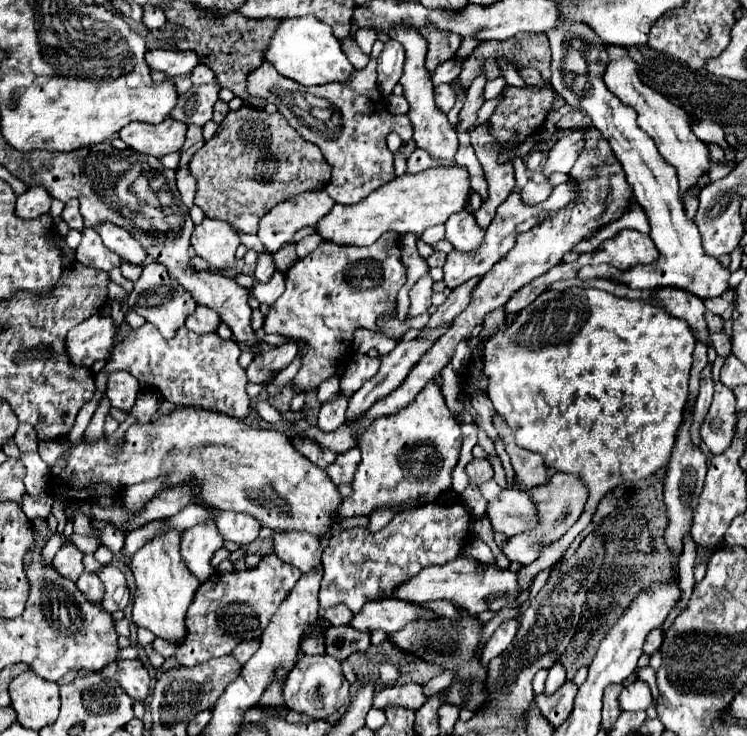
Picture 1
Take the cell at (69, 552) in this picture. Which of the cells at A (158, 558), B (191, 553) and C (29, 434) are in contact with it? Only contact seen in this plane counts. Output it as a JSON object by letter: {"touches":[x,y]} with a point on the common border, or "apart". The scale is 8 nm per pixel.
{"A":"apart","B":"apart","C":"apart"}

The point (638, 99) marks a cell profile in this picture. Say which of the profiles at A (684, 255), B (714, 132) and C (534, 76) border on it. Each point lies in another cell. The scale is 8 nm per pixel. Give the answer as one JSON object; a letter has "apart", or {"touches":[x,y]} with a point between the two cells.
{"A":{"touches":[637,121]},"B":{"touches":[695,134]},"C":"apart"}

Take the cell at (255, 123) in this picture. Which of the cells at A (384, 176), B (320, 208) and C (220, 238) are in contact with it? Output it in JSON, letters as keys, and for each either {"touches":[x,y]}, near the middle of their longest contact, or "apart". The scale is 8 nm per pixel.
{"A":{"touches":[309,142]},"B":{"touches":[289,198]},"C":{"touches":[223,220]}}

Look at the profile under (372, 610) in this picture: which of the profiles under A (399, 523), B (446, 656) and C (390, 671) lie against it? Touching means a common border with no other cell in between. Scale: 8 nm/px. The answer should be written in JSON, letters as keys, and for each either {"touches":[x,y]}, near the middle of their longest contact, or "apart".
{"A":{"touches":[370,602]},"B":{"touches":[414,621]},"C":"apart"}

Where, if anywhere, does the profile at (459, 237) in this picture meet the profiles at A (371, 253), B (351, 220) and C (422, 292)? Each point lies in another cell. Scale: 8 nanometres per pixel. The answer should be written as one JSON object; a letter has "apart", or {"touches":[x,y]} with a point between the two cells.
{"A":"apart","B":{"touches":[454,214]},"C":"apart"}

